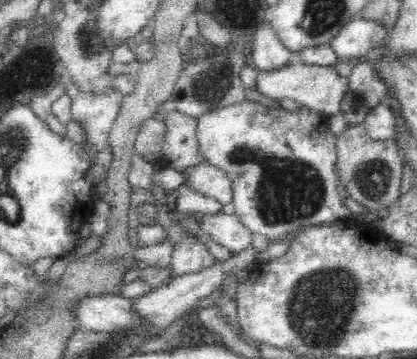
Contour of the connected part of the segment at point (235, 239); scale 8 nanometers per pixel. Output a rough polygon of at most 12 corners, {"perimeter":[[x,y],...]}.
{"perimeter":[[235,213],[196,215],[216,244],[238,253],[251,231]]}

